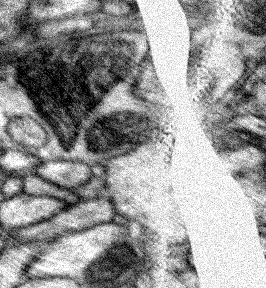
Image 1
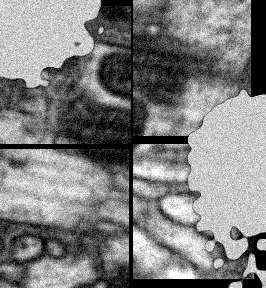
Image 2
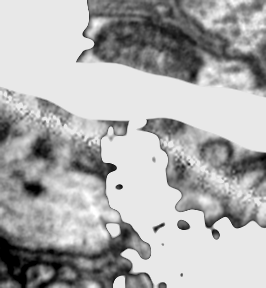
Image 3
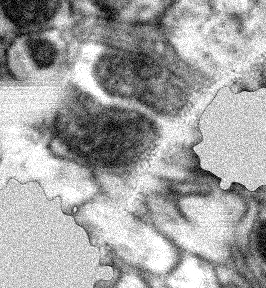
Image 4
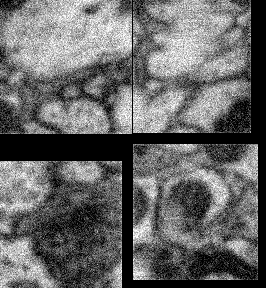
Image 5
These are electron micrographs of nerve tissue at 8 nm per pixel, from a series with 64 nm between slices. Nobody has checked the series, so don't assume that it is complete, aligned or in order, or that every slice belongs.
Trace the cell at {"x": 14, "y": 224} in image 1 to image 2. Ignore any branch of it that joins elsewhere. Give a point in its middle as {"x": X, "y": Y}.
{"x": 186, "y": 210}

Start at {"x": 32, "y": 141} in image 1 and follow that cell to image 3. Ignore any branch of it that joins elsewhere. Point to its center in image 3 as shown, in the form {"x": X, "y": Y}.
{"x": 213, "y": 154}

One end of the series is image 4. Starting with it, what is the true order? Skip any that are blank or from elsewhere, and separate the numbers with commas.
4, 2, 3, 5, 1

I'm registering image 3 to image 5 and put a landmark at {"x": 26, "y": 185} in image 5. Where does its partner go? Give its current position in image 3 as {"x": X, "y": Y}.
{"x": 217, "y": 3}

